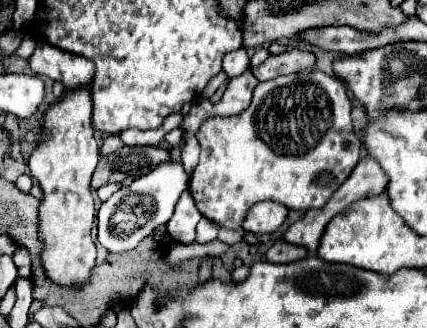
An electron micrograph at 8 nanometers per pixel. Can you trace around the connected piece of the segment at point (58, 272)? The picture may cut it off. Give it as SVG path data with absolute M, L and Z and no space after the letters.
M88 89L64 91L62 99L52 105L44 115L44 129L50 137L44 137L42 145L30 155L30 175L42 187L40 199L40 227L38 239L42 243L40 261L46 277L56 285L82 287L96 263L96 245L90 237L94 223L94 199L90 189L92 173L98 165L98 143L92 129L92 97Z

